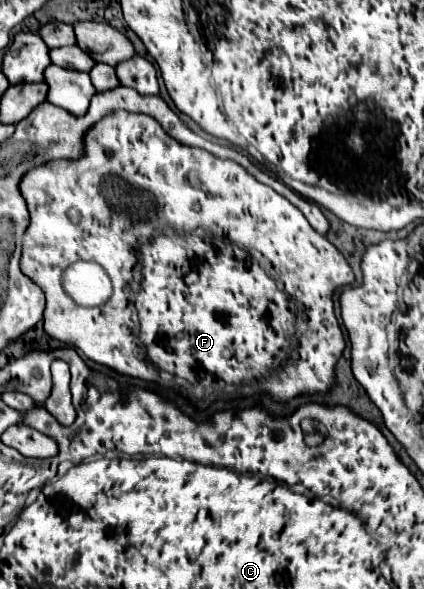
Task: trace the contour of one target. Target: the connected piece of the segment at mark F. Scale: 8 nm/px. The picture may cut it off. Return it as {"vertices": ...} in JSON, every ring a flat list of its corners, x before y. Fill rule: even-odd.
{"vertices":[[118,112,112,116,106,116,102,122,98,122,88,134,86,134,86,156,80,160,54,160,48,162,44,166,38,166,34,170,30,170,22,182,20,182,20,192,28,202,28,210,30,210,30,226,24,234,24,256,22,256,22,272,28,274,46,294,46,310,44,310,44,330,48,332,50,338,62,340,64,344,78,348,86,358,110,366,112,370,120,372,120,374,128,374,134,378,144,378,144,380,158,380,158,374,154,372,154,368,158,370,166,370,172,376,182,376,184,380,188,380,192,386,196,384,204,384,204,386,222,386,224,384,240,384,240,382,248,382,248,380,256,380,256,378,268,378,272,374,272,380,268,380,266,386,268,392,272,394,274,400,278,402,288,402,290,398,298,396,298,394,314,394,314,392,328,392,330,386,334,384,334,366,344,350,344,336,342,336,341,327,338,326,338,320,334,316,334,304,332,304,332,292,336,286,344,286,354,282,354,274,348,266,348,262,344,260,344,256,326,240,326,236,318,234,312,226,308,226,306,218,302,216,300,210,296,210,296,206,292,206,288,200,284,200,278,192,274,192,270,186,260,184,256,178,252,178,240,164,232,162,232,160,220,160,214,154,200,150,200,148,192,148,186,144,176,142,170,134,166,134,166,130,152,118,152,116,144,116,144,114,128,114,128,112],[120,178,124,182,130,182,132,186,136,186,134,190,128,188,120,188],[174,206,182,206,182,208,194,208,196,212,208,212,208,208,214,208,214,218,218,222,214,234,206,234,204,230,194,230,192,234,156,234,148,244,142,244,142,236,146,234,142,226,146,226,148,222,154,222,154,210,162,210,162,208,174,208],[78,260,92,260,98,262,100,266,104,266,104,270,110,274,113,284,113,294,110,296,110,302,98,308,84,308,72,302,70,296,64,296,64,290,60,290,60,278,64,274,64,270,78,262],[264,274,268,274,278,288,264,288],[142,282,142,290,138,290,138,294,132,290,134,284],[294,304,298,304,302,308,302,312,306,314,306,330,300,336,298,348,294,350,294,358,288,358,288,342,290,336,296,332,294,326],[136,310,138,316,138,326,134,327,134,322,128,322,127,319,133,315]]}

